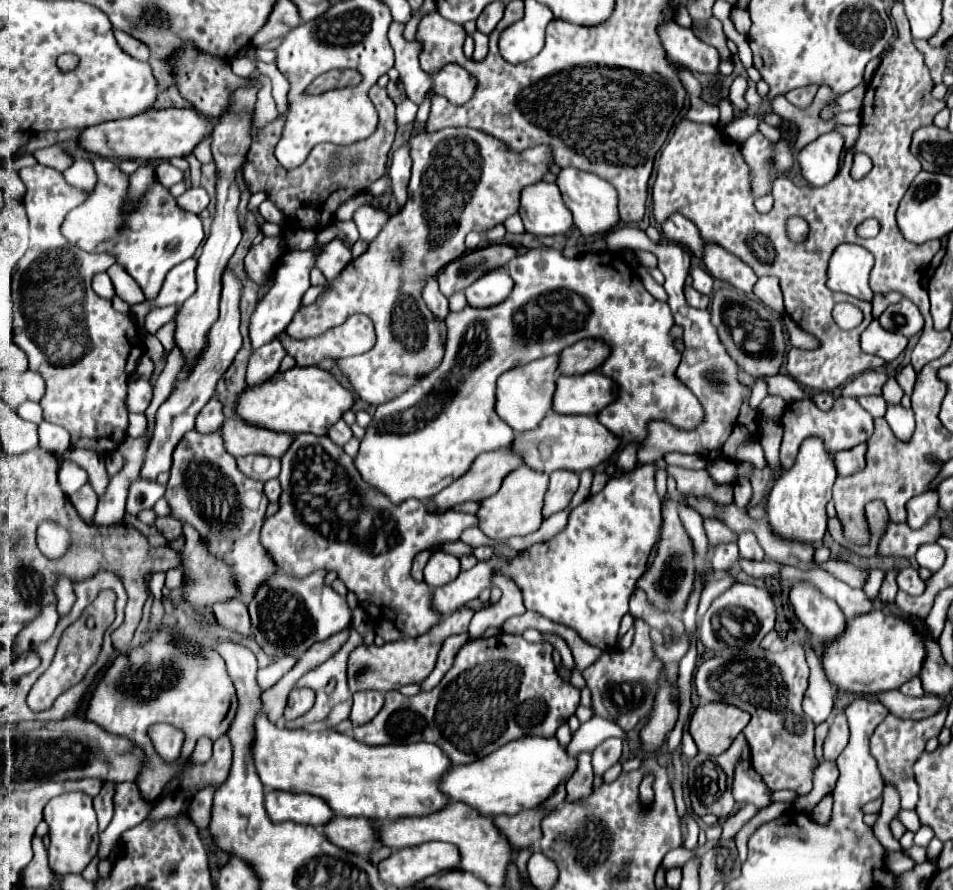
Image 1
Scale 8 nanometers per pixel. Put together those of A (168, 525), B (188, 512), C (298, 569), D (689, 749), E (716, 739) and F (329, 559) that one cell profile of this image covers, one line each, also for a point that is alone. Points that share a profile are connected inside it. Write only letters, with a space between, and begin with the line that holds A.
A
B
C F
D
E

